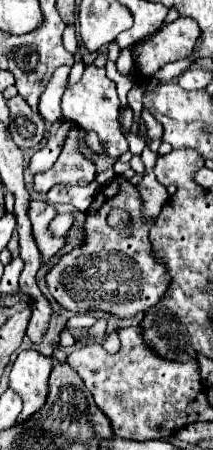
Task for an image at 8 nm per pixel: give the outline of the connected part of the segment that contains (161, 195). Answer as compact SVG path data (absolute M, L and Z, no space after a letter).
M145 148L143 154L141 154L141 160L145 164L145 176L137 184L137 190L139 190L141 200L143 200L143 210L141 212L143 212L143 222L153 222L157 218L157 214L161 212L163 204L167 202L169 194L167 194L167 188L161 182L157 182L155 174L153 174L157 154L151 152L149 148Z

